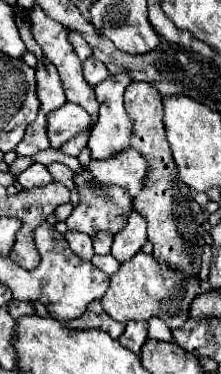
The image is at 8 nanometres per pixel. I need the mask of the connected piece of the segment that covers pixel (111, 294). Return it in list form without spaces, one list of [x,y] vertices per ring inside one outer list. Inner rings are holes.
[[[139,251],[133,259],[121,263],[121,269],[115,275],[111,275],[111,285],[101,299],[101,305],[105,313],[119,323],[149,321],[151,317],[159,317],[167,323],[169,329],[177,329],[187,321],[189,305],[199,293],[201,293],[199,281],[195,279],[187,281],[187,289],[185,289],[183,275],[177,275],[169,267],[159,265],[153,259],[153,255]]]

